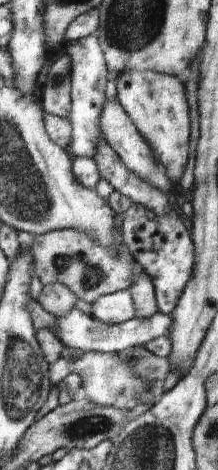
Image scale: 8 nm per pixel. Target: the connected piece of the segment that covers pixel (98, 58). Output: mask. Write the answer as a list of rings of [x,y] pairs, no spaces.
[[[90,36],[79,42],[67,44],[67,52],[73,59],[73,112],[71,122],[74,126],[73,142],[70,151],[72,156],[88,156],[95,158],[98,148],[104,141],[102,118],[107,106],[107,85],[113,78],[110,65],[107,62],[106,49],[103,48],[99,37]]]

